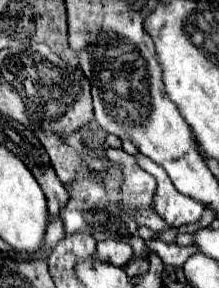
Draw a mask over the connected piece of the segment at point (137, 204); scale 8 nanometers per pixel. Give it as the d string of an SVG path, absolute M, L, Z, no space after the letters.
M109 148L107 158L123 166L125 184L121 188L121 206L123 208L149 208L155 194L155 178L139 168L133 156L123 152L121 148Z

